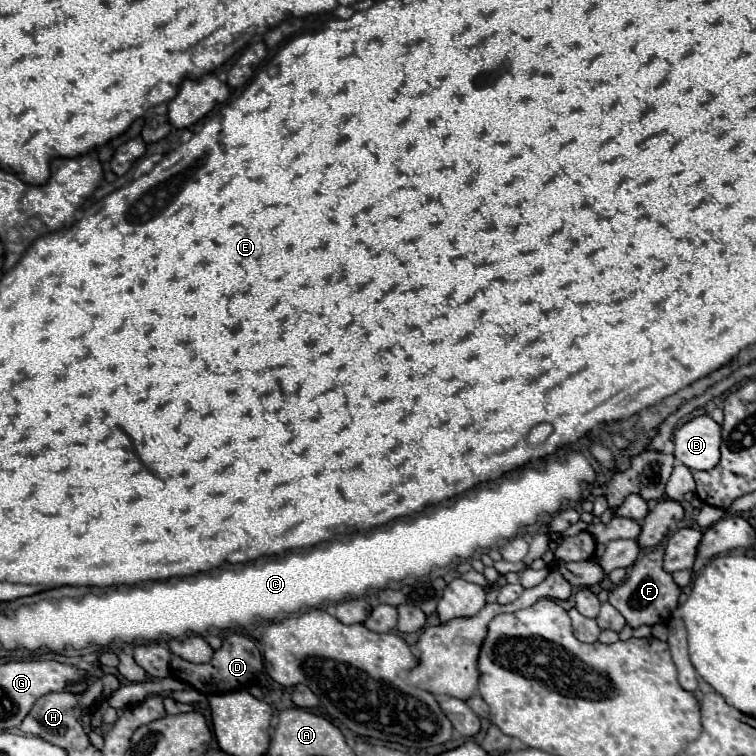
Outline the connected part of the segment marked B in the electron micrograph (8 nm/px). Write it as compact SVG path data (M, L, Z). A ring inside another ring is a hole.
M695 416L673 434L675 458L691 470L711 470L719 462L721 426L711 416Z

